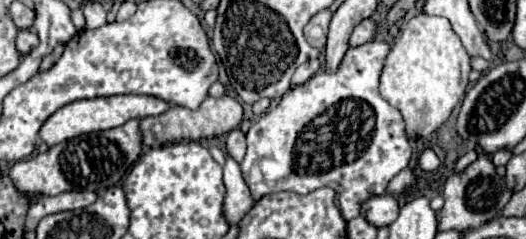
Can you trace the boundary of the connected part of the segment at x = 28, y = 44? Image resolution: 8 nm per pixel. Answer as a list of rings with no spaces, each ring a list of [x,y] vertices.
[[[31,29],[29,31],[19,31],[19,35],[17,35],[17,49],[21,53],[29,53],[37,45],[39,45],[39,37],[37,37],[35,31],[31,31]]]

